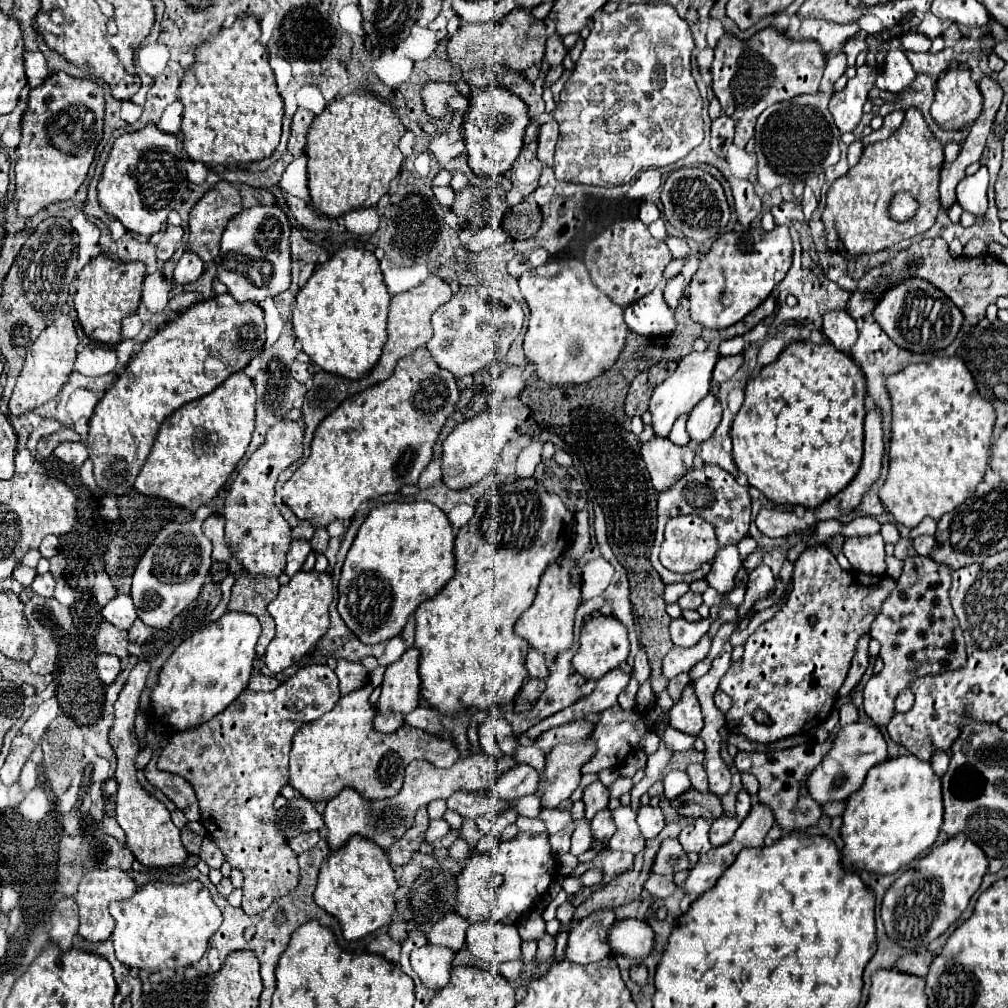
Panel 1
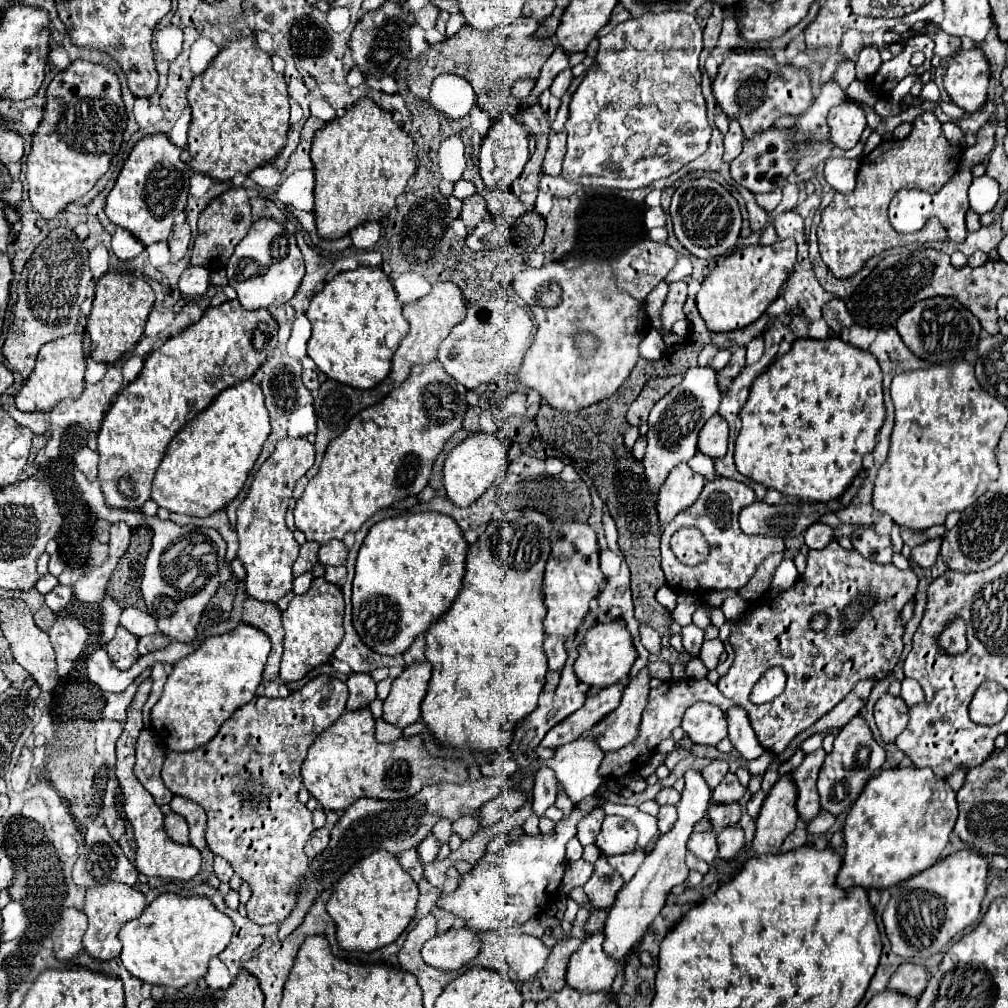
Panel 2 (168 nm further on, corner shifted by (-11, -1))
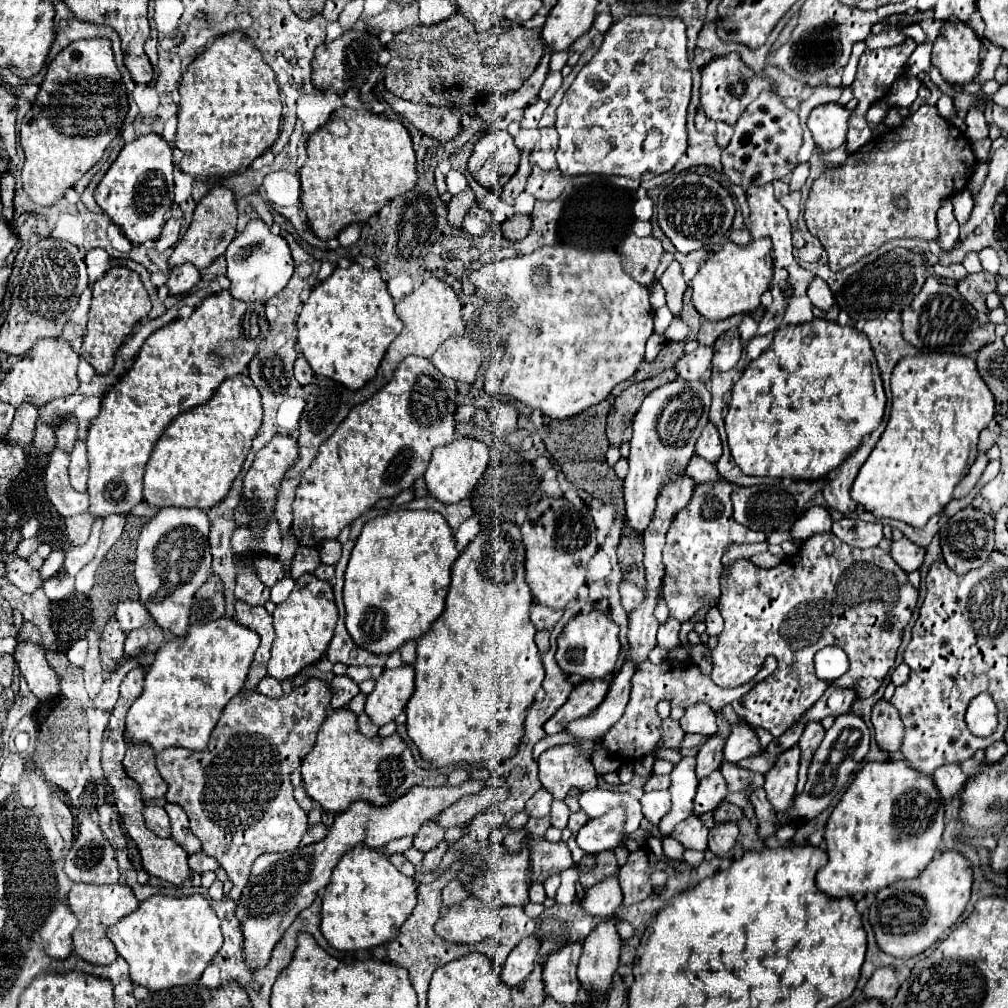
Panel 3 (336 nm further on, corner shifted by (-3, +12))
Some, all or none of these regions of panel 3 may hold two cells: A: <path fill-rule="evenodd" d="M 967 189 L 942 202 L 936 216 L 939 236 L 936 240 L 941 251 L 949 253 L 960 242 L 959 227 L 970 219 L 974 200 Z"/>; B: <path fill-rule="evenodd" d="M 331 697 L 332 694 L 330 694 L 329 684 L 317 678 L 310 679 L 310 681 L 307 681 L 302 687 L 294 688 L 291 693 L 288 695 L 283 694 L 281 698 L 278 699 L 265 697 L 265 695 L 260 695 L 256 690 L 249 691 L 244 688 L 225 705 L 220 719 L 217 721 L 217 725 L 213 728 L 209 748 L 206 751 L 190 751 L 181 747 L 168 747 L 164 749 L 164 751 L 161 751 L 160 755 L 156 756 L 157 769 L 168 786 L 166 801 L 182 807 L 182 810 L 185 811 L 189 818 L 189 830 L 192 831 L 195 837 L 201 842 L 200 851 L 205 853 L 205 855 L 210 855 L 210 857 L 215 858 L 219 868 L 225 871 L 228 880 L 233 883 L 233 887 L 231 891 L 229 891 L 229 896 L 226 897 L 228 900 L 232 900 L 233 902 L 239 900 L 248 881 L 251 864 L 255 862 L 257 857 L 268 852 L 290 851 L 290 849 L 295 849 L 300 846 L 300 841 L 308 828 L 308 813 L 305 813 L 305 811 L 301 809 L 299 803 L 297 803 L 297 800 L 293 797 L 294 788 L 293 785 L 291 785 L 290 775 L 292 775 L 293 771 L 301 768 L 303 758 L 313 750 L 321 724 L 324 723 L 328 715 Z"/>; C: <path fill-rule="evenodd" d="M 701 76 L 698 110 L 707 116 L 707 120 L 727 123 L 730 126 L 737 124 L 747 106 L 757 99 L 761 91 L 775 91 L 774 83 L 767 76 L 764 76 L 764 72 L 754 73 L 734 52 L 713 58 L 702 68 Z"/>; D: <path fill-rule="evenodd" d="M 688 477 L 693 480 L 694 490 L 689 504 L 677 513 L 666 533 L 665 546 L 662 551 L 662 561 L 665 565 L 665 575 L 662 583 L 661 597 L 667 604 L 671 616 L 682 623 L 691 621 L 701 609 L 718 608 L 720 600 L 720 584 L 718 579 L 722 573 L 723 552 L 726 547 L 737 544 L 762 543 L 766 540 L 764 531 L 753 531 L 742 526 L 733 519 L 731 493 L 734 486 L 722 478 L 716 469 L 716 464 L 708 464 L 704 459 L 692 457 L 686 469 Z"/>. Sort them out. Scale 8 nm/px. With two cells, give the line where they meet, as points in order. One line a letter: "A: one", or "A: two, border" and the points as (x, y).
A: two, border (951, 198), (954, 218), (960, 224)
B: one
C: one
D: two, border (722, 479), (703, 482), (694, 486)

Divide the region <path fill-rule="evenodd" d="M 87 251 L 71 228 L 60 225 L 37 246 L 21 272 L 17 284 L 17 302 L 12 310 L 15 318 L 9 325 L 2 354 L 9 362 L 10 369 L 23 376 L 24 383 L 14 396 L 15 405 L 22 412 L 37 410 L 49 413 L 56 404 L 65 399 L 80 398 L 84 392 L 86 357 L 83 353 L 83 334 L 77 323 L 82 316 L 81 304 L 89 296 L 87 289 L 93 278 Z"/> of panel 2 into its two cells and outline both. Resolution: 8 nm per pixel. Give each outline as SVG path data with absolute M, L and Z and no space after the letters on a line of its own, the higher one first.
M60 225L49 232L49 236L45 237L45 240L37 246L27 260L17 284L17 302L12 310L15 318L9 325L7 340L2 346L2 354L9 362L10 369L19 372L23 379L29 378L33 372L38 352L46 342L51 342L60 336L67 336L79 330L77 323L82 316L80 307L89 296L87 289L93 278L87 251L87 248L81 244L81 240L77 238L71 228Z
M81 330L46 342L38 352L33 372L29 378L24 379L20 391L14 396L18 410L22 412L37 410L38 412L49 413L56 404L65 399L80 398L81 393L84 392L84 374L86 372L86 357L83 349Z

